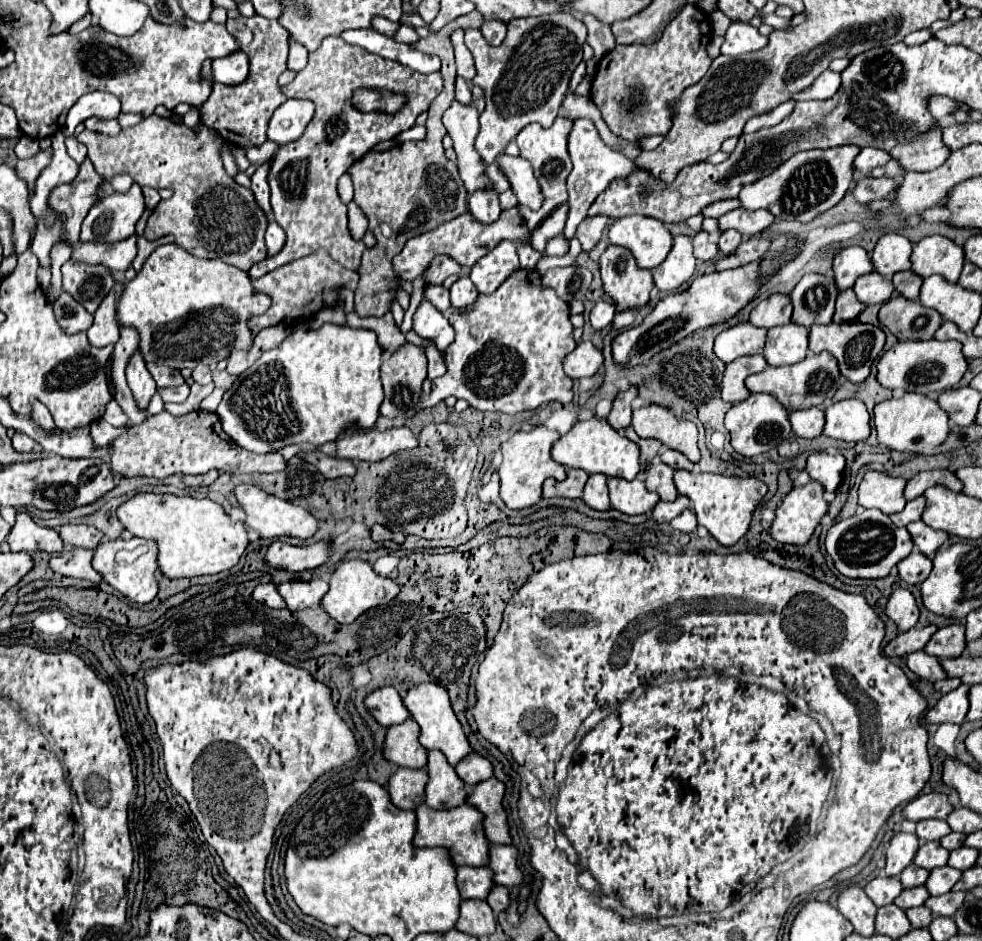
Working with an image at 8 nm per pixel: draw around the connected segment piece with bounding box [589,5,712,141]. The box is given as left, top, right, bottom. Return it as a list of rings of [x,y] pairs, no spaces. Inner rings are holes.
[[[687,5],[681,9],[679,17],[663,29],[663,35],[655,43],[617,45],[611,55],[607,53],[599,61],[589,97],[599,107],[607,127],[615,135],[635,141],[637,137],[669,133],[673,123],[673,105],[691,83],[699,81],[707,73],[711,65],[711,59],[701,45],[703,35],[706,38],[712,35],[707,15],[699,7]],[[629,77],[639,79],[641,87],[631,89],[627,85]]]

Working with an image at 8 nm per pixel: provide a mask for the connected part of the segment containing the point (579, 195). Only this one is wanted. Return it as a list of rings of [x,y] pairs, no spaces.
[[[575,119],[575,121],[573,121],[573,129],[571,129],[571,133],[569,133],[569,155],[571,155],[571,161],[573,161],[573,169],[571,169],[569,177],[567,177],[569,217],[567,217],[565,231],[563,231],[565,239],[571,239],[571,237],[575,235],[577,225],[587,217],[587,209],[591,207],[591,203],[601,195],[601,191],[603,191],[611,181],[615,181],[615,179],[623,179],[623,177],[627,177],[627,175],[631,175],[631,173],[635,171],[635,163],[633,163],[631,159],[627,159],[625,155],[621,155],[621,153],[609,149],[609,147],[601,141],[601,137],[599,137],[599,133],[597,133],[593,121],[589,121],[589,119]]]

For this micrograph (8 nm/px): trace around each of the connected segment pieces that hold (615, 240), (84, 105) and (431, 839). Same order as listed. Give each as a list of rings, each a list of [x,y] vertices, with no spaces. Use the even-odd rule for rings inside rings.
[[[643,215],[613,219],[607,233],[611,243],[627,247],[635,255],[637,265],[643,269],[655,269],[663,263],[673,245],[673,235],[665,223]]]
[[[103,91],[87,93],[87,95],[79,97],[79,103],[75,103],[75,107],[71,107],[71,111],[67,113],[63,135],[71,137],[75,133],[77,123],[85,121],[87,117],[115,119],[119,115],[119,111],[121,111],[121,103],[119,103],[119,99],[115,99],[115,95],[103,93]]]
[[[465,803],[455,809],[435,811],[435,809],[429,809],[427,805],[421,805],[415,813],[417,813],[417,833],[413,837],[413,843],[417,847],[447,847],[451,851],[451,859],[457,867],[487,865],[489,841],[483,831],[483,813],[477,811],[477,807],[473,807],[471,803]]]

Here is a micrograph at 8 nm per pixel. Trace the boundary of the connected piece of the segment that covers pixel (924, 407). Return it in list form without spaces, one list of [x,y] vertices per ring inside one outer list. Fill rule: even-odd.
[[[905,393],[901,399],[887,399],[887,401],[879,403],[875,407],[873,421],[875,421],[879,443],[887,445],[889,449],[897,449],[901,453],[915,453],[917,443],[921,443],[921,447],[927,447],[927,449],[939,447],[949,435],[949,415],[947,415],[947,411],[943,411],[937,401],[929,399],[927,395],[919,395],[919,393]]]

